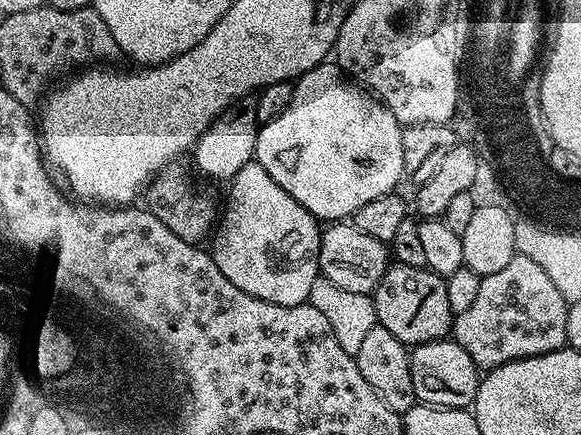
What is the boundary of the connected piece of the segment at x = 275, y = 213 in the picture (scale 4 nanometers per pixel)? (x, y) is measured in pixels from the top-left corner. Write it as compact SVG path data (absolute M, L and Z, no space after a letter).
M259 163L241 165L230 179L227 204L222 204L221 218L210 240L209 254L245 293L273 305L301 305L311 298L311 290L319 273L320 220L305 209Z

